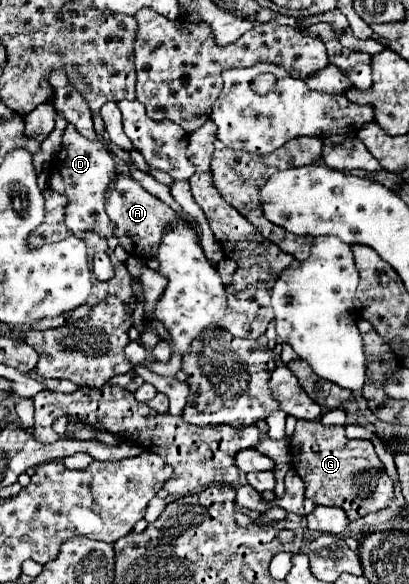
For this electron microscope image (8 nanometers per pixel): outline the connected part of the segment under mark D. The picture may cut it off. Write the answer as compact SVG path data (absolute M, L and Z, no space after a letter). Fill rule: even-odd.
M68 125L64 131L62 149L54 157L50 167L52 167L50 179L48 179L50 189L68 197L66 227L70 227L70 231L76 237L82 237L86 231L96 231L102 237L110 235L114 231L114 225L104 211L104 193L116 175L116 167L106 145L102 141L90 141L78 135L76 127Z

